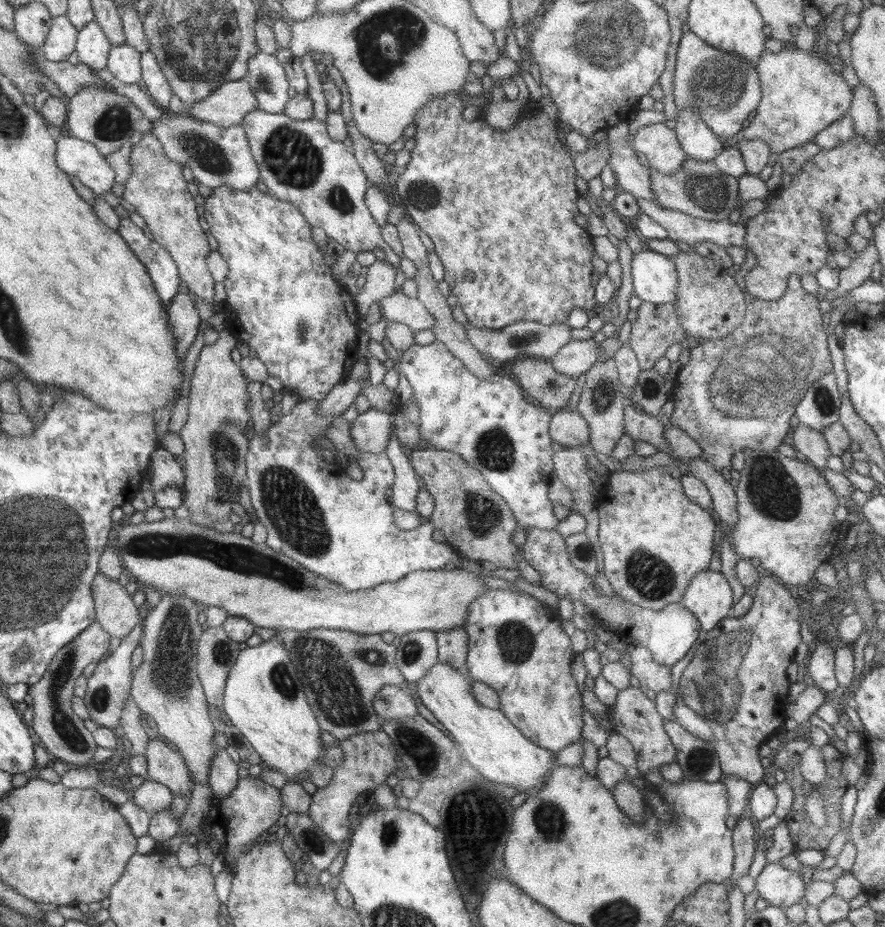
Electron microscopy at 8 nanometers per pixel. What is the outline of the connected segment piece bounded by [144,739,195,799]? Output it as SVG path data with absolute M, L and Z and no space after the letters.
M149 739L144 755L147 758L148 778L167 786L173 795L179 794L190 799L195 784L190 780L185 760L179 752L175 752L174 749L168 747L168 745L164 743L164 740Z

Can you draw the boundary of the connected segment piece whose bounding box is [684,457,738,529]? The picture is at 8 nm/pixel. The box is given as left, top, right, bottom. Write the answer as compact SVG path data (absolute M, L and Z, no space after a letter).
M695 457L688 465L684 466L688 468L689 474L702 480L706 486L714 504L713 511L719 516L719 519L724 524L728 524L731 529L734 528L738 522L734 486L723 478L720 471L716 471L701 457Z

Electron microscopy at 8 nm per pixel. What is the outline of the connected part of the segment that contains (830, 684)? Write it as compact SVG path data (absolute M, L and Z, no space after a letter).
M820 643L813 645L806 656L807 678L826 693L835 692L840 687L835 679L835 649L828 643Z

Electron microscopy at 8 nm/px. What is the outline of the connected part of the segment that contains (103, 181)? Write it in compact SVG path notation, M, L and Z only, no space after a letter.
M65 133L57 140L56 162L62 171L76 176L96 195L102 196L112 190L116 173L91 142Z

